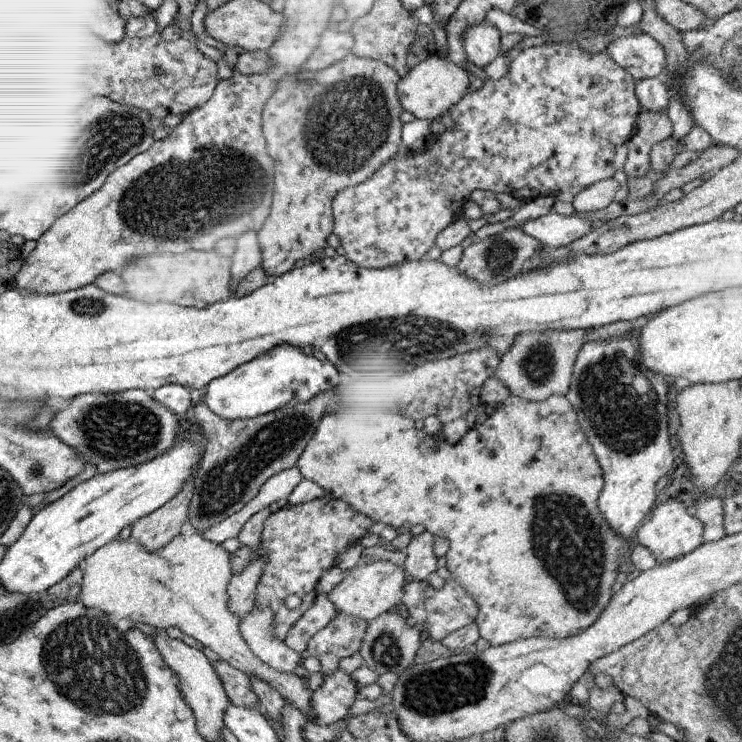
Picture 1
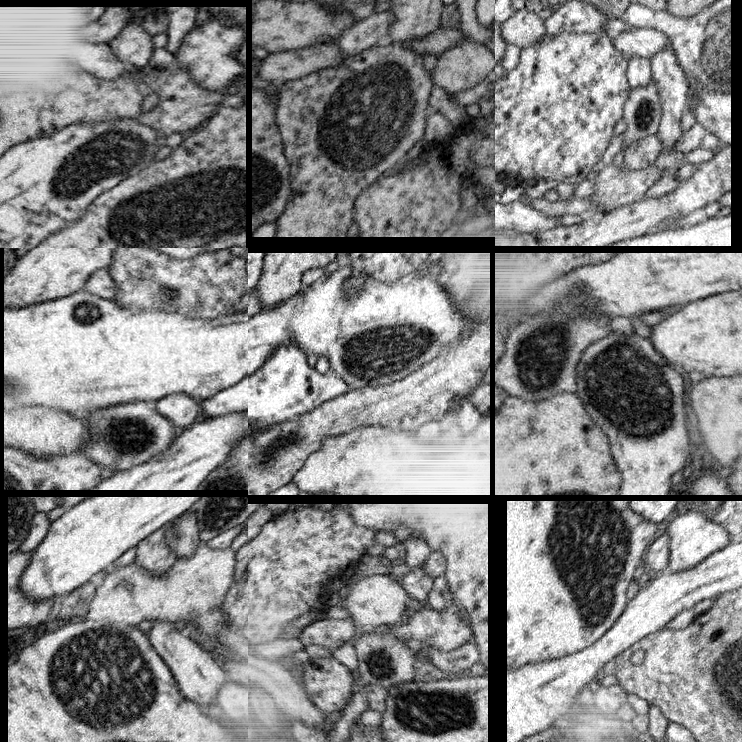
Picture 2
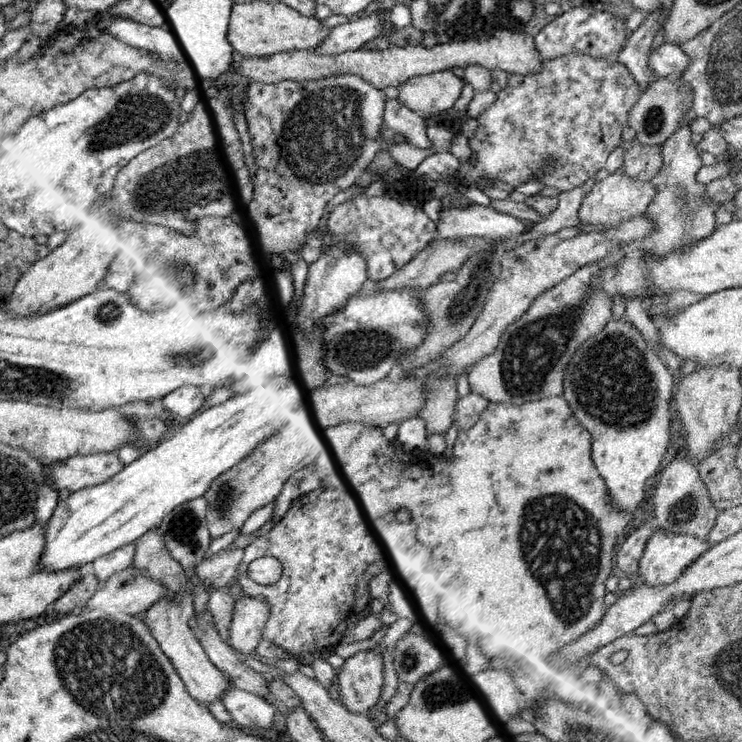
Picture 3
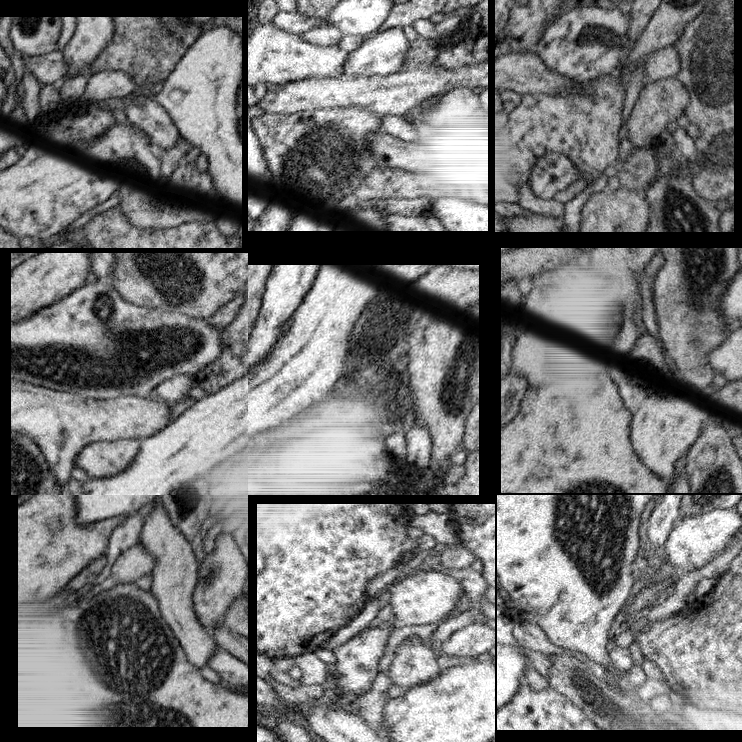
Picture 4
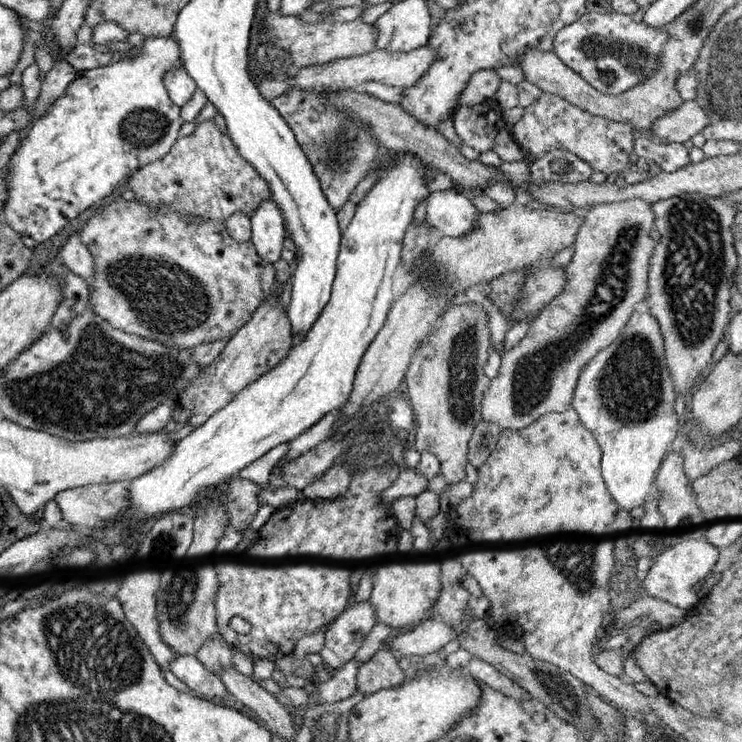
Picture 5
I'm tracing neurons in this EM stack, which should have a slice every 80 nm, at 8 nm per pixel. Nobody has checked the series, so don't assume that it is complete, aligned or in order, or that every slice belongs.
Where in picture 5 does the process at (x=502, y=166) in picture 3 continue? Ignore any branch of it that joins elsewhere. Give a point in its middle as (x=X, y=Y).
(x=551, y=123)

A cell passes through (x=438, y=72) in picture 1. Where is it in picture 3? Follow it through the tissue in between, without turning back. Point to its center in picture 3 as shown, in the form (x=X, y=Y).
(x=429, y=94)

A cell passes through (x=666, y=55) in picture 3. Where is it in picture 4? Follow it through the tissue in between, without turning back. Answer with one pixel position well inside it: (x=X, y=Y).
(x=661, y=64)

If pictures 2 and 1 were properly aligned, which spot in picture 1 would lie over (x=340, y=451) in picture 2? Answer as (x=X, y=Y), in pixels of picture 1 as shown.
(x=340, y=440)

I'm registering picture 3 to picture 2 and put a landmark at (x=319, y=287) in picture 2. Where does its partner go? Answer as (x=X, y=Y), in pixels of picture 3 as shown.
(x=290, y=281)

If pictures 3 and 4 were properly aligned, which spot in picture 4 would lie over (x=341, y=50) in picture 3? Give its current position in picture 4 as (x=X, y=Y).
(x=348, y=76)

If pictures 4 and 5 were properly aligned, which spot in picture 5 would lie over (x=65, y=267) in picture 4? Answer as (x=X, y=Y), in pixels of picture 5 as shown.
(x=54, y=283)

